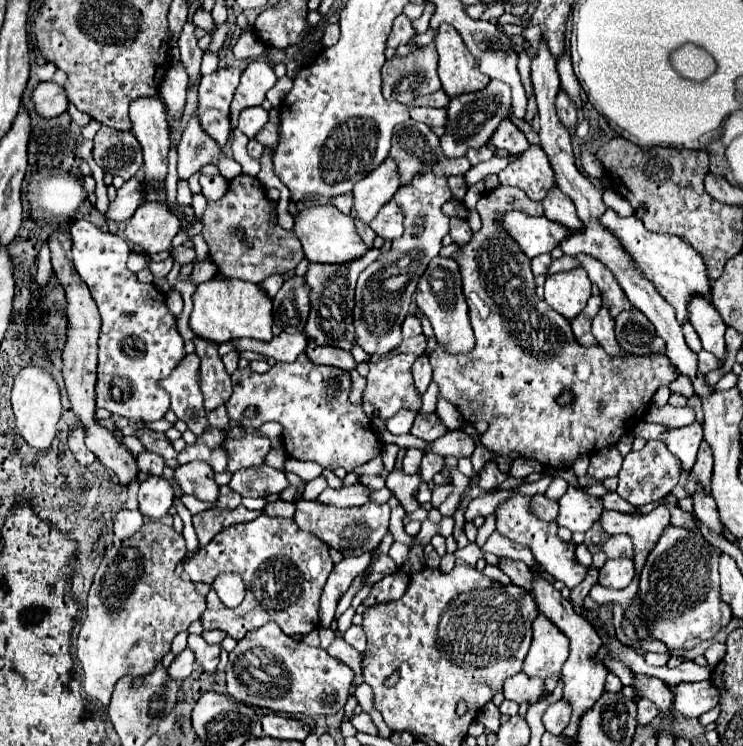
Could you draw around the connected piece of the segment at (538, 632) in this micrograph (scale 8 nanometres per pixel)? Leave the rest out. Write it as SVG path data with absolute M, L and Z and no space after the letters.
M538 613L538 617L532 623L532 645L530 651L524 659L524 673L532 675L532 677L542 677L546 679L548 675L560 673L560 667L564 665L564 661L568 659L568 637L542 613Z

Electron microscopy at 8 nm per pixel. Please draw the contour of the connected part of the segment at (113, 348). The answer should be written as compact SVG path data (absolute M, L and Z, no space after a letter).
M86 219L76 221L70 225L70 239L72 239L72 261L76 273L88 285L102 317L100 341L98 341L98 381L96 381L96 407L108 409L112 415L122 415L128 419L144 419L144 421L158 421L170 409L168 393L160 389L160 381L172 373L172 369L182 361L186 355L184 339L176 329L176 317L168 311L164 293L160 293L154 285L144 285L136 279L132 271L126 267L126 259L130 253L128 243L114 235L104 233L102 229L94 227Z

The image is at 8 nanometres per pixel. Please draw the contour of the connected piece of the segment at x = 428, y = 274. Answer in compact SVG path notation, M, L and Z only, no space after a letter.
M434 257L432 263L428 265L428 271L424 271L424 275L418 281L416 287L416 305L418 309L424 313L424 317L428 317L436 341L442 349L446 349L446 353L470 353L474 347L474 333L470 327L470 319L468 319L468 305L466 299L462 295L462 279L458 273L458 265L456 261L448 259L448 257Z

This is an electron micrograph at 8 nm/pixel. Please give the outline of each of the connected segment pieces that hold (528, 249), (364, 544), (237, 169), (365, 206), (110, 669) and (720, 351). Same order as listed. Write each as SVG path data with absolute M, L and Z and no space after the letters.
M520 211L506 213L502 225L530 259L542 253L550 253L564 239L570 237L570 231L562 225L552 223L546 217L524 215Z
M296 501L296 515L294 521L298 523L300 529L312 531L318 535L322 541L326 541L332 549L340 551L344 557L350 555L362 555L366 551L372 551L370 543L380 543L382 537L388 533L388 517L390 517L390 507L378 505L374 501L368 501L360 507L348 507L348 509L338 509L334 505L322 505L318 501Z
M194 113L178 145L178 181L190 179L206 163L218 165L228 179L234 179L242 173L242 167L234 159L228 159L224 153L220 153L218 145L202 131Z
M392 157L384 159L384 163L380 163L380 167L376 167L376 171L368 173L362 181L358 181L354 185L354 209L352 209L352 217L354 219L362 219L364 223L370 223L376 213L382 209L382 205L386 205L394 193L400 187L400 179L398 179L398 171L396 171L396 163Z
M150 521L140 527L140 531L122 541L120 551L110 549L100 569L96 571L94 583L88 593L86 605L86 621L78 635L76 655L80 659L84 671L84 691L90 699L98 699L104 707L110 701L112 689L116 681L124 675L146 675L154 669L156 661L162 659L170 651L170 643L178 631L186 631L192 621L198 621L206 607L206 597L200 595L194 583L184 583L176 577L174 569L178 561L186 555L186 545L182 533L174 531L174 527L162 525L158 521Z
M692 297L692 301L688 303L688 317L702 341L702 349L708 353L714 353L720 359L720 363L724 363L726 325L720 319L720 313L706 299Z

